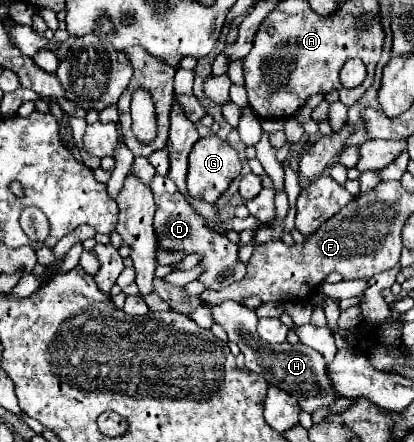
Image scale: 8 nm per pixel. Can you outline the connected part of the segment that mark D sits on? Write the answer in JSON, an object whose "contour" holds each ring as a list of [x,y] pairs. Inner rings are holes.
{"contour":[[[155,175],[153,181],[149,183],[149,189],[155,195],[157,203],[157,213],[155,213],[155,231],[159,233],[159,249],[169,249],[169,251],[183,251],[183,253],[199,253],[203,255],[201,265],[205,267],[205,273],[199,277],[209,289],[225,289],[227,285],[239,281],[245,273],[245,265],[239,263],[237,253],[239,247],[231,243],[225,235],[213,233],[205,227],[205,219],[201,219],[191,205],[187,205],[187,199],[175,189],[175,183],[169,177]]]}

